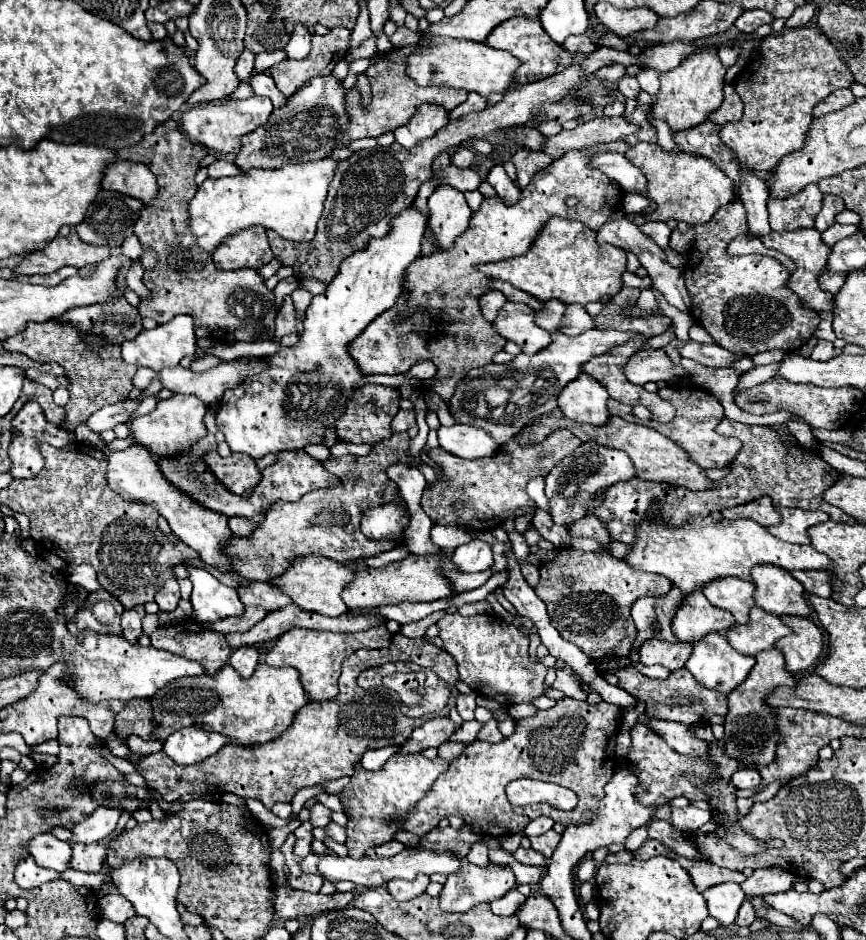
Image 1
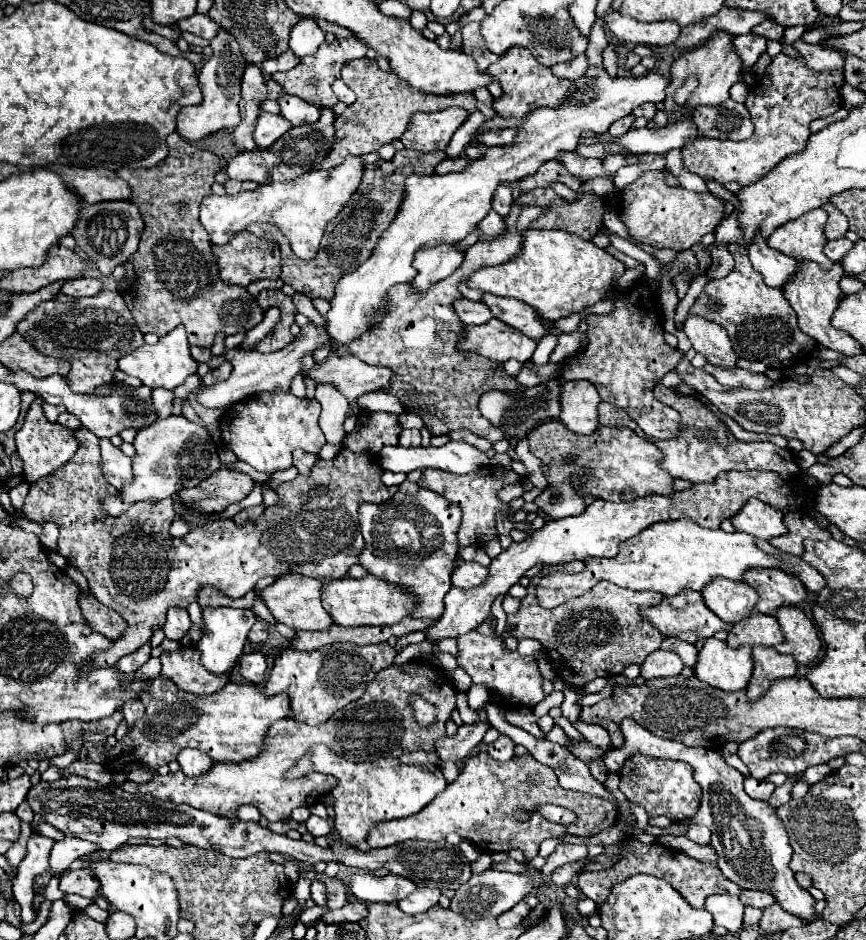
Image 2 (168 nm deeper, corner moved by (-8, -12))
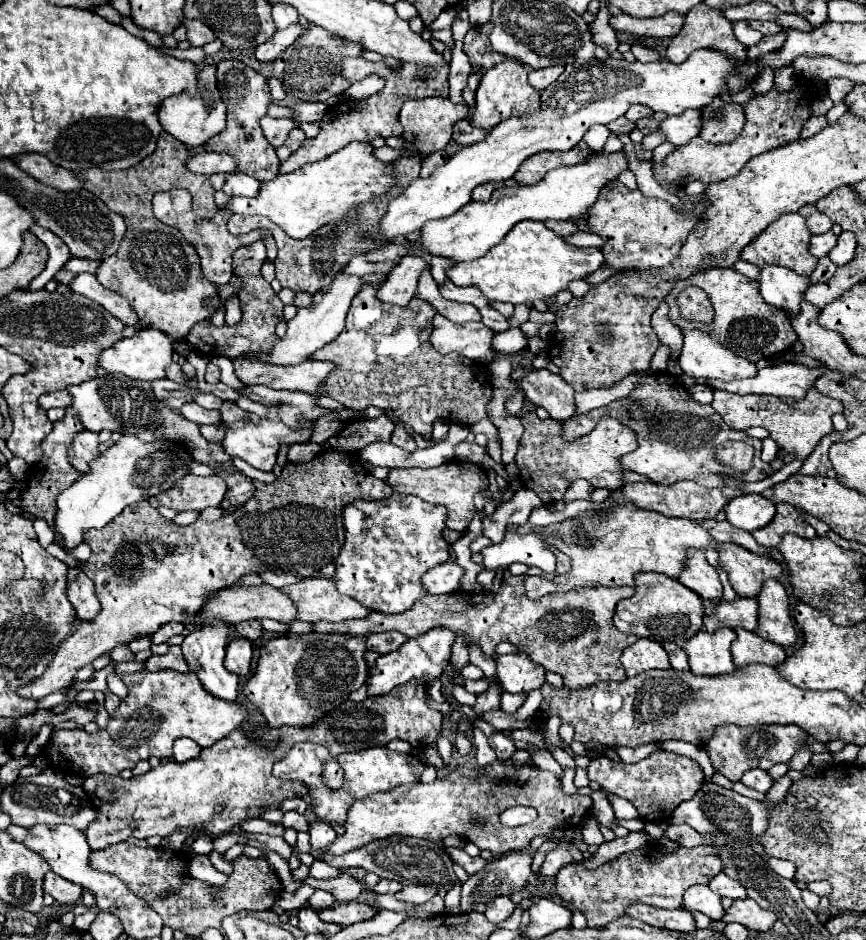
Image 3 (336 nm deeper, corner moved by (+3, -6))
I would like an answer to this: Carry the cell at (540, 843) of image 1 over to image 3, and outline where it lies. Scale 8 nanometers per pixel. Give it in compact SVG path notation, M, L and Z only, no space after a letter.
M560 843L554 851L550 851L544 859L544 865L540 869L540 875L546 879L556 877L556 873L560 871L560 867L568 865L568 863L578 863L583 861L583 853L580 853L574 845L570 843Z

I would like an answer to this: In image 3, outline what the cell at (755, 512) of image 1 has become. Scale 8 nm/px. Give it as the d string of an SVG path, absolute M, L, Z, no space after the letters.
M738 495L732 501L728 501L724 511L726 519L734 527L752 533L772 521L776 507L772 501L766 501L760 495Z

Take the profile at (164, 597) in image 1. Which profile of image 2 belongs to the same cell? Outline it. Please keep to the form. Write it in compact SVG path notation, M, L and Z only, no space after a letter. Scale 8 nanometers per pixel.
M171 607L171 611L167 611L167 621L165 621L165 637L167 639L181 639L187 631L189 631L189 613L185 607Z

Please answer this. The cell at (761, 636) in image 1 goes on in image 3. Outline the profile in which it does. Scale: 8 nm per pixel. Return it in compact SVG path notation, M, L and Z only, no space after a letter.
M736 597L734 601L718 601L712 615L704 615L704 627L714 633L722 627L744 627L754 631L758 623L758 603L752 597Z

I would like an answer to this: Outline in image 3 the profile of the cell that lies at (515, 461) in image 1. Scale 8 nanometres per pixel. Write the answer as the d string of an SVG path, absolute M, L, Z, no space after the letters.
M448 461L440 467L434 469L390 469L388 477L386 477L388 485L402 495L416 495L420 499L426 499L430 503L440 503L448 509L446 513L446 525L450 529L456 531L464 531L470 521L472 515L476 513L474 509L474 495L482 489L486 489L488 485L488 475L482 467L472 465L472 463L460 463L460 461Z

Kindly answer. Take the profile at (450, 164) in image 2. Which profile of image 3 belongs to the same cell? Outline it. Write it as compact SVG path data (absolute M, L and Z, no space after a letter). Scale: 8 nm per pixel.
M438 151L438 153L432 153L428 155L424 161L422 161L422 171L420 171L420 177L430 177L434 173L436 167L444 165L444 161L448 159L448 155L444 151Z

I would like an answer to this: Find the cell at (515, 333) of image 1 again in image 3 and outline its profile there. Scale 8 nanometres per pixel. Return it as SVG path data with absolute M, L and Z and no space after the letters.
M436 313L432 319L432 325L434 329L430 335L430 343L442 355L456 351L462 357L484 361L484 363L490 363L492 359L498 357L492 351L494 331L488 329L484 323L472 321L472 323L458 325Z

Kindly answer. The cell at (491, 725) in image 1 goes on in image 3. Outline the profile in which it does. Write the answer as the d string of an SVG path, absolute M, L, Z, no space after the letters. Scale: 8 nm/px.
M494 733L492 735L492 739L494 739L494 745L496 745L496 755L498 755L498 759L510 759L512 755L514 755L514 751L516 751L516 745L514 745L514 741L512 739L508 739L506 735L502 735L502 733Z

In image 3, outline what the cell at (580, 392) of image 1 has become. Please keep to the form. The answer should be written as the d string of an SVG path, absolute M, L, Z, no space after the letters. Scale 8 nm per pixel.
M532 369L518 387L538 407L544 407L552 419L566 421L574 415L574 389L560 377L546 369Z

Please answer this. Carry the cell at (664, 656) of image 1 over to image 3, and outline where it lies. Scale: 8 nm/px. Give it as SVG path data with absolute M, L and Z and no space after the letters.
M638 639L622 653L622 665L628 677L640 675L650 669L668 669L670 661L664 647L652 639Z

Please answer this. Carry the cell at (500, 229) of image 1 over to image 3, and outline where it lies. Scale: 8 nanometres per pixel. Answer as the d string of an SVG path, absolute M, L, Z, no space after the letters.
M364 287L354 299L346 315L346 327L344 331L312 353L312 359L318 361L332 361L336 369L332 371L332 377L328 377L328 383L324 381L324 395L336 399L348 409L362 411L370 405L380 409L394 411L404 423L408 423L416 433L424 435L432 431L432 423L436 419L448 421L448 423L462 423L466 427L478 423L480 419L488 419L486 403L492 397L492 387L486 377L486 365L476 361L466 361L458 353L450 353L446 357L438 355L430 343L432 333L432 317L436 315L436 309L432 309L430 303L422 299L412 299L406 307L388 305L376 299L378 287Z

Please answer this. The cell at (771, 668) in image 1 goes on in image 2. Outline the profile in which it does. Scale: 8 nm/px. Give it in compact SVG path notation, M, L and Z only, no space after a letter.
M755 647L753 659L755 659L755 671L747 687L749 701L761 699L763 691L767 691L773 681L797 675L795 659L791 655L777 653L773 647Z

